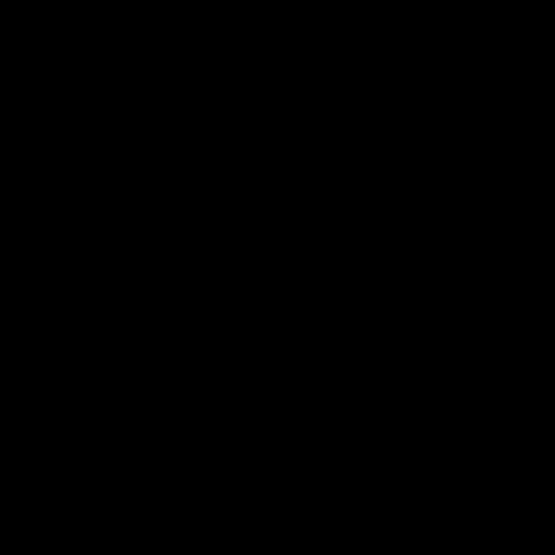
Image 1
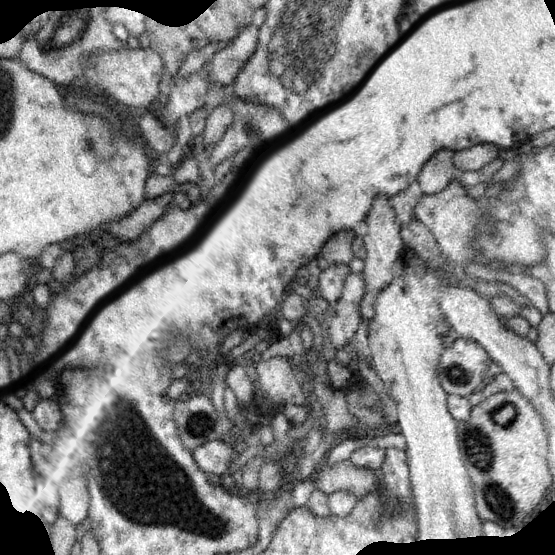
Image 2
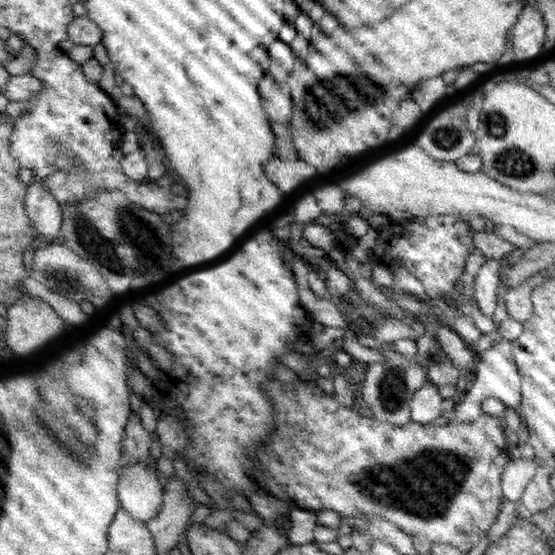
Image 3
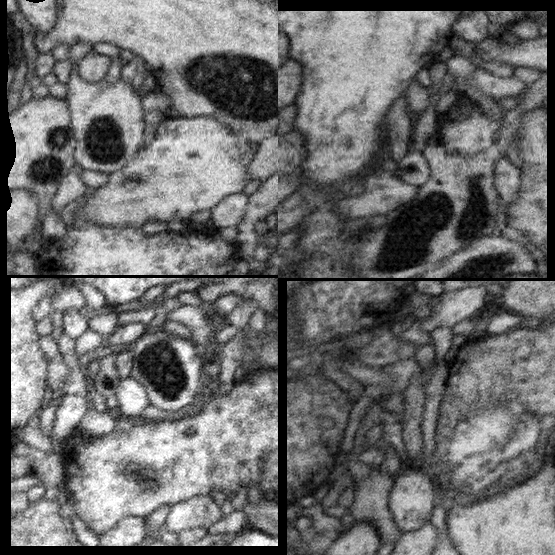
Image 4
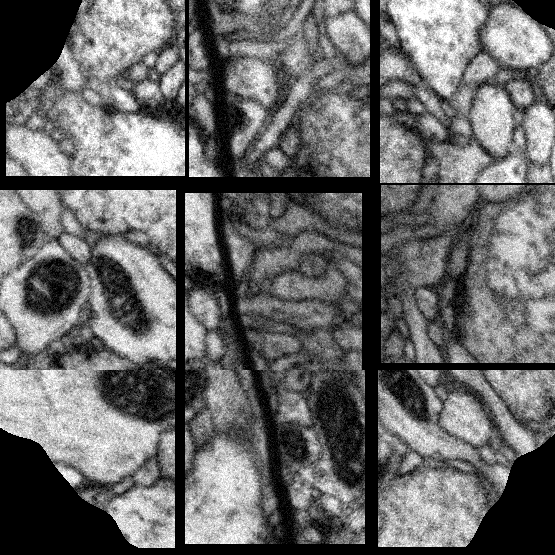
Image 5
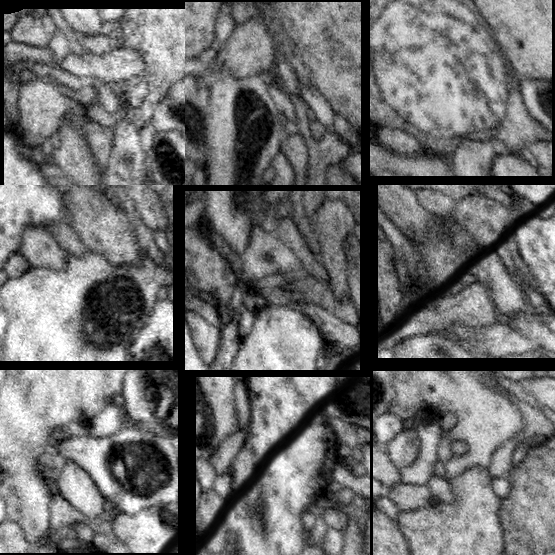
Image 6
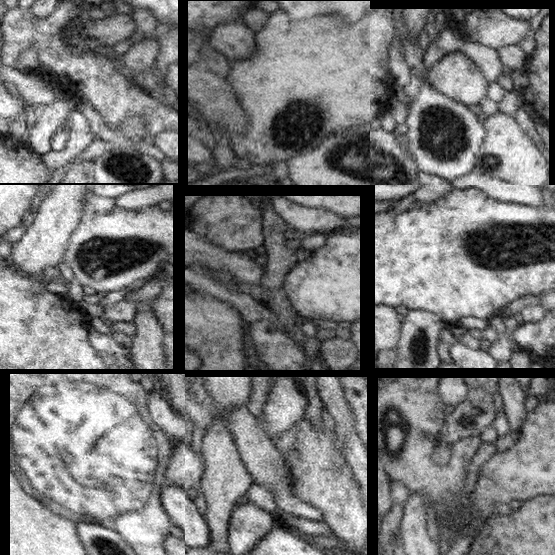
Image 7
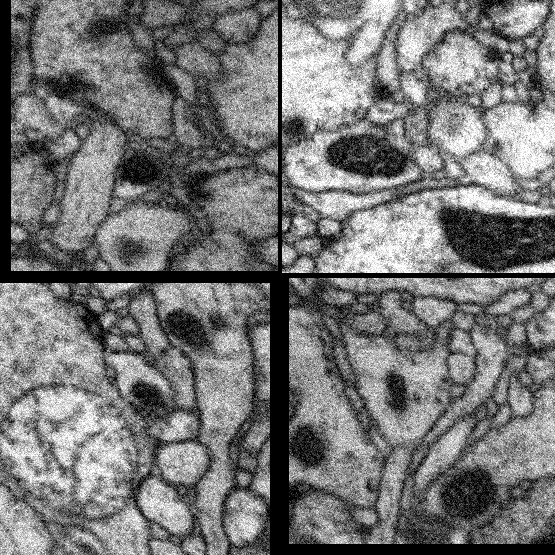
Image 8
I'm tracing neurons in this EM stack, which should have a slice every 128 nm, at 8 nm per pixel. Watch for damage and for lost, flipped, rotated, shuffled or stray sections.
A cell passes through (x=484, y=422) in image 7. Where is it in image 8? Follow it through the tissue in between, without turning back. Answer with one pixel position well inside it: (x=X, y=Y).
(x=492, y=352)

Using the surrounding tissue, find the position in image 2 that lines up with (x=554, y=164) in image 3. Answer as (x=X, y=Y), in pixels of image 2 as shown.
(x=494, y=478)

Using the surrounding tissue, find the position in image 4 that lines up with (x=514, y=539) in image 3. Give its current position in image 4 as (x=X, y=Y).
(x=49, y=535)

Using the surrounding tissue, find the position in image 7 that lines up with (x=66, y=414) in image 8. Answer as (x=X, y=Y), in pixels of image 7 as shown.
(x=83, y=413)

